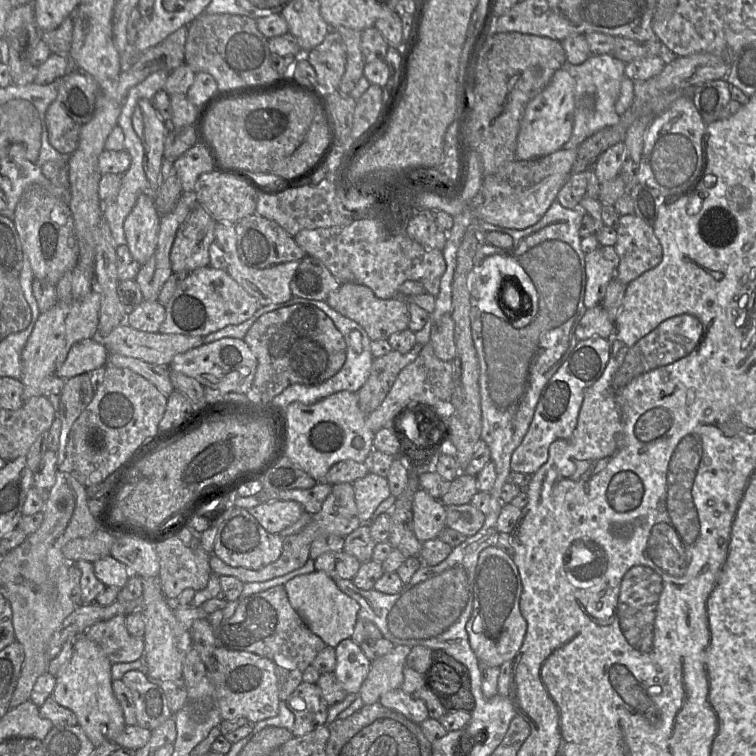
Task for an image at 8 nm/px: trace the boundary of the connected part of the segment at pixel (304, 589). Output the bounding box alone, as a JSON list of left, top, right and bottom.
[284,571,360,648]

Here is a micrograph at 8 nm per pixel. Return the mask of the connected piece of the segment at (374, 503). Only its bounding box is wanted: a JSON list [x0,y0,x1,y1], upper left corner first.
[353,472,391,524]

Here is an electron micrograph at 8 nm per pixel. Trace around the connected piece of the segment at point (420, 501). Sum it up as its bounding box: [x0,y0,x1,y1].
[413,489,446,543]

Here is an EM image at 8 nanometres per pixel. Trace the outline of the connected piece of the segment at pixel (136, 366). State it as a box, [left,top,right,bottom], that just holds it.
[108,353,174,397]

